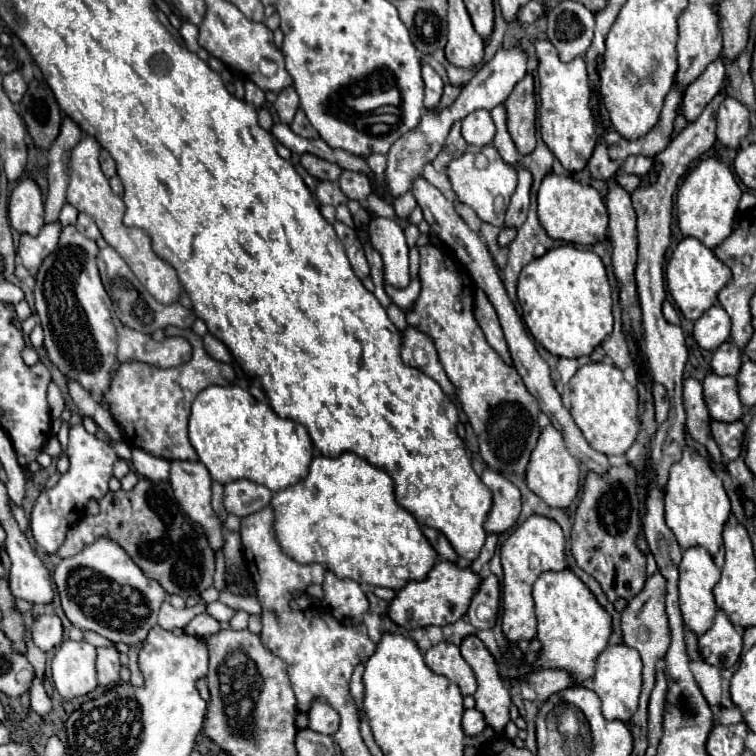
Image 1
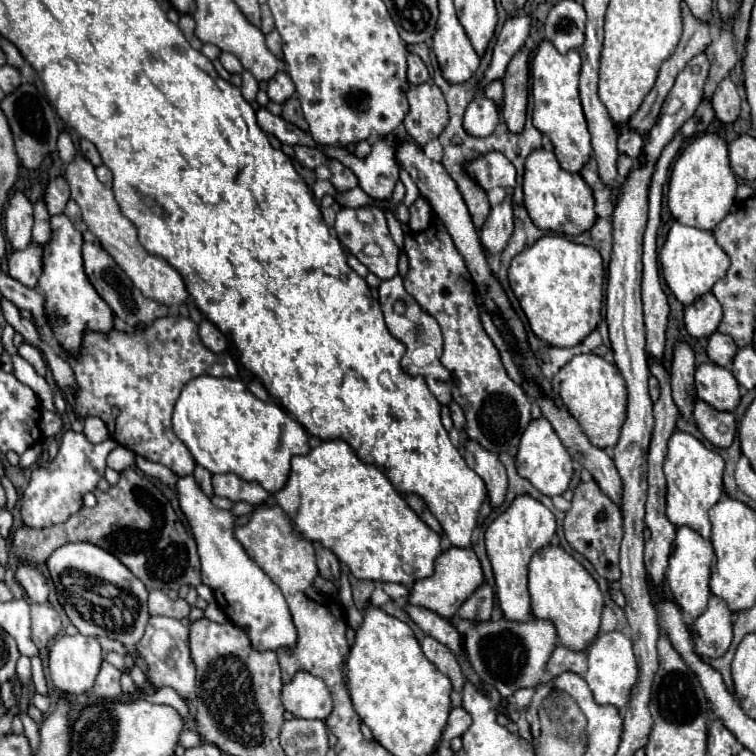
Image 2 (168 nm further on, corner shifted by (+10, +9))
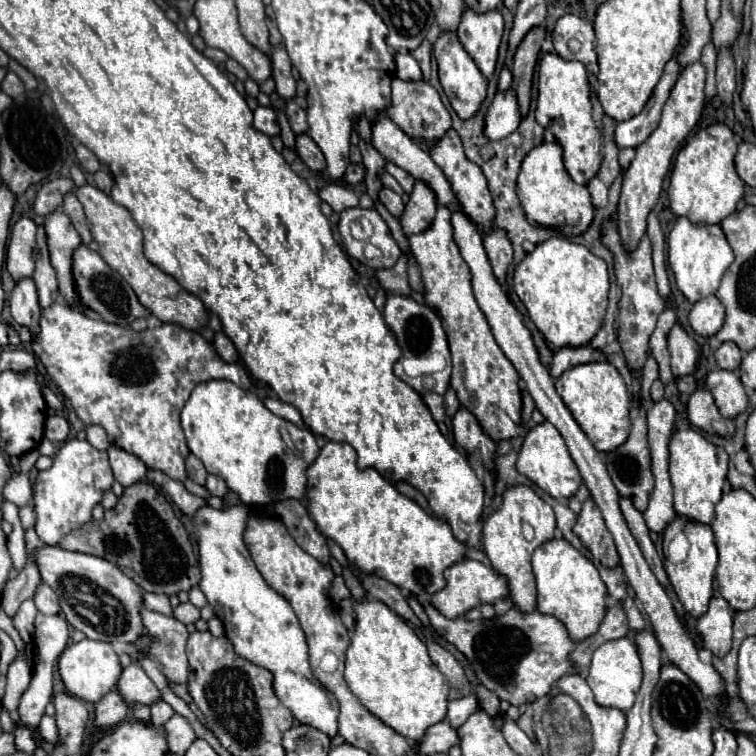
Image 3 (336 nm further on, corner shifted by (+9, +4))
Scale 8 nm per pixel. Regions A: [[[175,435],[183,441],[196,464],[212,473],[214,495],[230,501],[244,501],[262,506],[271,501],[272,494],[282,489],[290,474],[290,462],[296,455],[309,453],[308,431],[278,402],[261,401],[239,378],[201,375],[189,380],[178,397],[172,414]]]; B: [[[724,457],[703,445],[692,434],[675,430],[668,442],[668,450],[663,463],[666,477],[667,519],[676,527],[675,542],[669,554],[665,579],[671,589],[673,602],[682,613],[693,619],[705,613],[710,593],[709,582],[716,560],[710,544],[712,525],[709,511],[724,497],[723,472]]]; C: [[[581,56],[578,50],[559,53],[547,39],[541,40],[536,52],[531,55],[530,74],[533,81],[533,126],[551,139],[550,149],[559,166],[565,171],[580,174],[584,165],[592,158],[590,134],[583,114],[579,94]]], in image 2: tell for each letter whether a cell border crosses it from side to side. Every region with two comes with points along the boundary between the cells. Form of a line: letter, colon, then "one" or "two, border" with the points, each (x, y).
A: two, border (212, 474), (234, 472), (244, 480), (256, 480), (271, 494)
B: two, border (676, 528), (684, 525), (689, 526), (709, 540)
C: one

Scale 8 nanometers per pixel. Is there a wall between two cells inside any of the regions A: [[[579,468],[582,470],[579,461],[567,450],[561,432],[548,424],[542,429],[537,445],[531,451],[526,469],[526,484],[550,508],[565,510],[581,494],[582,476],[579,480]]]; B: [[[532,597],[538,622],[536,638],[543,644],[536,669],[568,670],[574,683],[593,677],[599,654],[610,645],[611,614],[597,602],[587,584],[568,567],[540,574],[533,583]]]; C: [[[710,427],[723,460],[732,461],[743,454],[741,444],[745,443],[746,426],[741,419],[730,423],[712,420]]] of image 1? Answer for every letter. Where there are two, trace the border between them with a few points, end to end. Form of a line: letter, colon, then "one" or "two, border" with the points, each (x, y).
A: one
B: one
C: one

